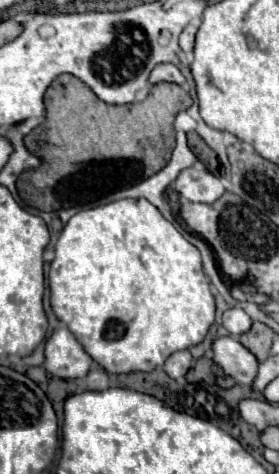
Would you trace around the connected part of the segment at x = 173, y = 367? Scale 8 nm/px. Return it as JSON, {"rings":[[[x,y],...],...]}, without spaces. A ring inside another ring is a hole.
{"rings":[[[188,350],[174,352],[174,354],[164,362],[164,372],[166,372],[170,378],[178,380],[178,378],[186,376],[186,372],[192,368],[192,362],[194,362],[194,358],[192,358],[192,354],[190,354]]]}

